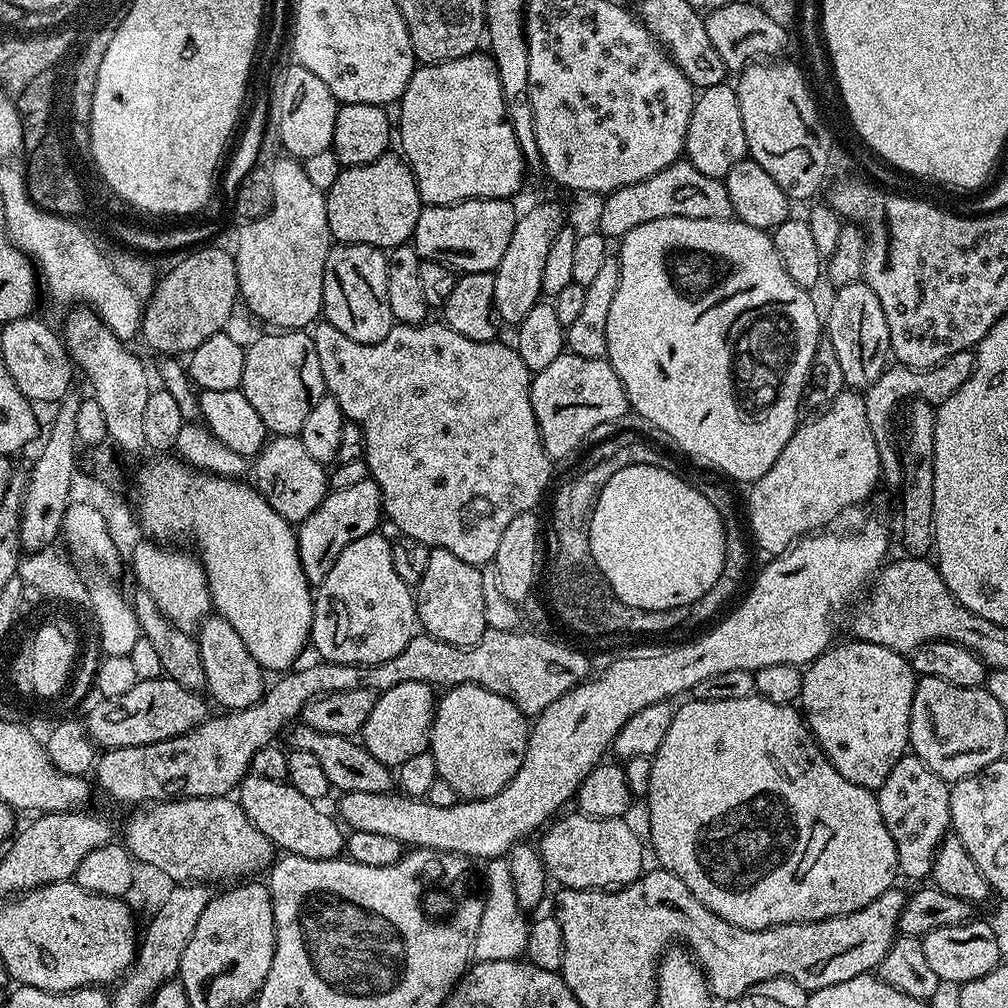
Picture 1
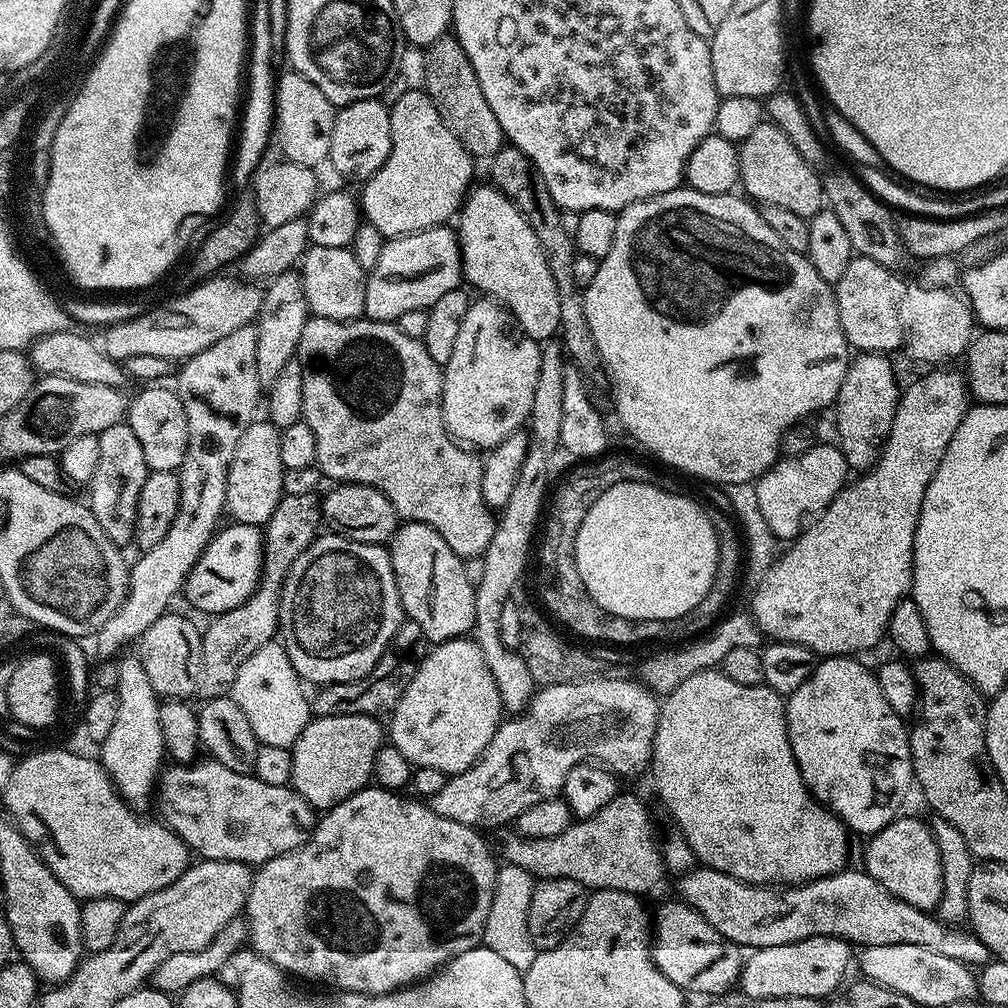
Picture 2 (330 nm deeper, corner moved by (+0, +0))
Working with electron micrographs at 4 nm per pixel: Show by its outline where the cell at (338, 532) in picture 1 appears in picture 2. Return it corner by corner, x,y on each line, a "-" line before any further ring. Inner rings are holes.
232,522
229,525
229,528
221,527
212,537
196,565
190,570
188,580
182,589
183,599
188,599
189,606
197,608
200,612
208,612
209,617
219,616
222,612
229,612
242,606
242,602
246,602
250,594
256,592
260,581
260,568
264,564
264,538
261,529
254,524

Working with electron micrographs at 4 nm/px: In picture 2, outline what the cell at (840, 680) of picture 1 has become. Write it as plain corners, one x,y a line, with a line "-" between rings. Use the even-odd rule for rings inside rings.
852,656
823,657
817,663
816,669
810,674
810,678
806,678
806,682
802,682
802,686
798,686
798,690
794,690
791,696
787,697
784,713
788,723
788,737
790,738
792,753
798,762
798,770
813,798
819,804
829,808
834,815
839,816
840,821
848,827
849,833
861,832
864,838
868,838
871,837
872,833
882,831
890,821
896,819
898,813
903,809
900,807
903,806
904,799
908,796
908,787
910,789
913,787
914,777
912,775
912,755
908,745
909,729
901,716
894,714
894,710
890,710
890,702
886,702
886,698
882,698
882,686
878,686
875,671
871,667
868,669
860,660
863,659

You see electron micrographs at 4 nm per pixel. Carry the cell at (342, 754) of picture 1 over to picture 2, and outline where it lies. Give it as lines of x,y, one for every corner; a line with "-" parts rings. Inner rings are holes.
617,794
606,806
602,806
602,810
598,810
598,814
590,814
590,818
585,820
576,820
569,828
562,830
562,834
554,834
554,838
530,838
529,836
521,836
515,830
504,830
499,833
500,836
500,852
498,848
498,856
504,864
513,864
514,866
522,866
522,870
526,870
537,881
553,880
554,878
570,878
574,882
578,882
586,890
599,890
605,888
606,890
618,890
619,892
635,892
637,894
645,894
660,879
666,876
664,870
664,859
660,853
662,847
661,841
658,839
658,832
656,836
656,828
652,825
652,816
648,813
648,808
636,796
624,796
624,794

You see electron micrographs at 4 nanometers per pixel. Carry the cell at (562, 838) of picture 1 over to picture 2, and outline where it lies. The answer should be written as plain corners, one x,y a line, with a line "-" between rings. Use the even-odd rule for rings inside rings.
697,866
679,877
678,884
679,899
689,904
698,914
702,914
702,918
706,918
706,922
710,922
710,926
714,926
718,934
748,950
766,946
786,946
786,942
798,942
815,936
836,936
840,940
847,940
853,946
864,948
895,944
926,946
926,950
934,950
934,954
943,954
945,958
954,958
969,966
983,966
990,959
988,947
967,927
945,924
932,912
923,912
921,908
910,906
910,902
902,902
902,898
890,894
886,886
879,884
863,870
835,872
832,876
823,876
817,880
809,880
807,884
795,886
765,886
747,884
730,874

